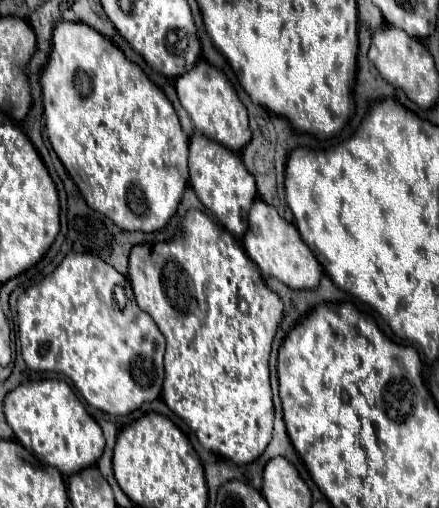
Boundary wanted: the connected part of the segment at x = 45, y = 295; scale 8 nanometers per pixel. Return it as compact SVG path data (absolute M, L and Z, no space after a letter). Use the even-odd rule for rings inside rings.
M68 253L64 261L42 283L26 289L16 303L18 309L18 337L22 357L32 371L56 371L72 379L74 387L88 401L88 405L110 413L128 415L142 403L154 401L162 391L164 381L164 337L152 317L138 309L130 283L112 265L88 253ZM114 287L124 287L128 303L124 309L114 299Z

